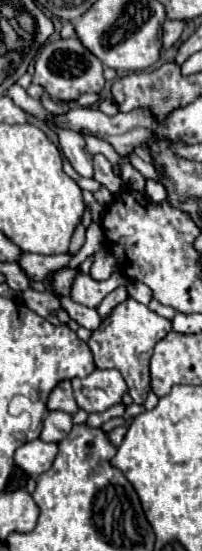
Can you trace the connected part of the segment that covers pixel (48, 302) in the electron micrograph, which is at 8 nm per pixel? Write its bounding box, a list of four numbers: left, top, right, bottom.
[22,287,70,325]

